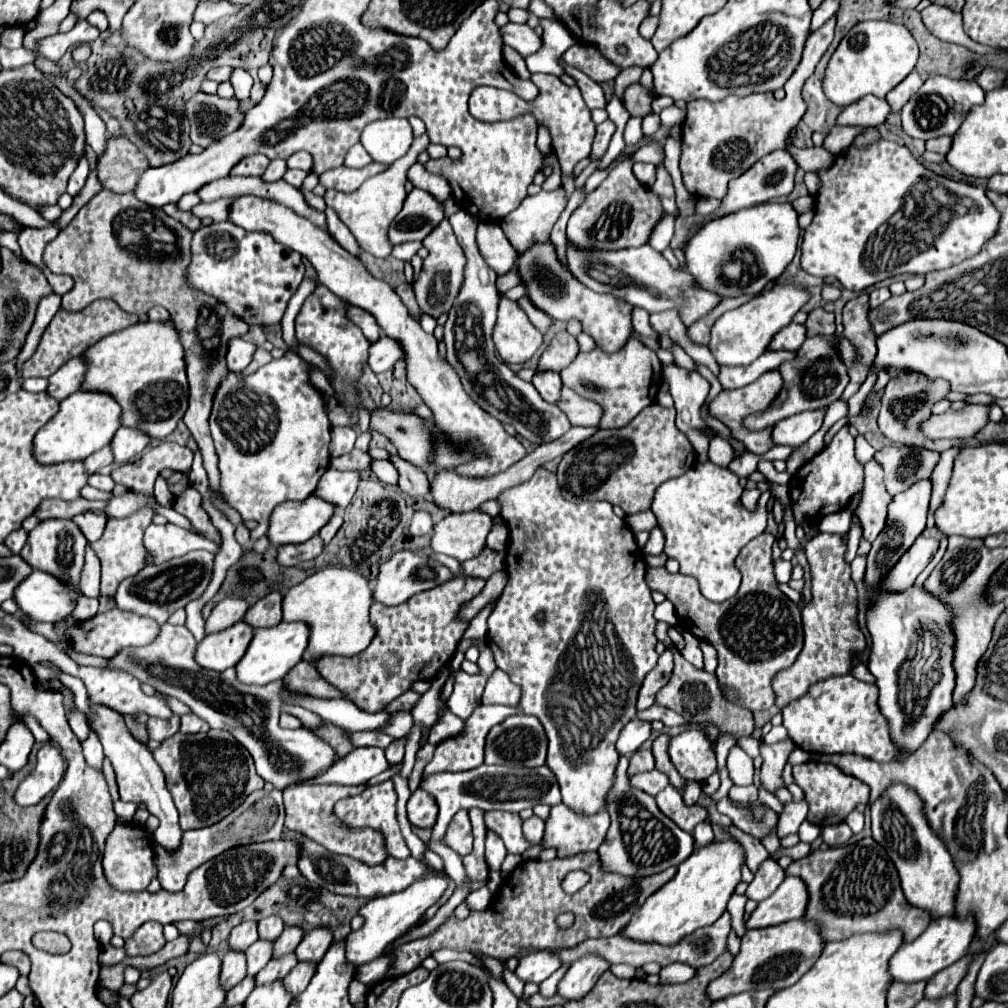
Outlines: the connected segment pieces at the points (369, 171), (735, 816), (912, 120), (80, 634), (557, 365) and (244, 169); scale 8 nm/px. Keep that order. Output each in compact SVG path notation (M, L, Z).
M371 163L363 169L349 169L349 167L339 167L339 169L331 169L325 171L323 175L319 175L319 183L325 189L335 189L335 191L343 191L343 193L351 193L355 191L367 177L377 175L379 171L383 171L385 165L379 163Z
M723 799L717 803L717 809L719 809L719 813L729 815L733 825L737 825L741 831L753 835L755 839L761 839L763 835L767 835L777 823L777 815L769 807L755 807L755 809L741 811L731 805L731 799Z
M943 75L929 77L901 111L903 131L909 137L917 137L923 141L927 141L931 137L941 137L941 135L953 135L959 129L959 125L963 123L967 111L973 105L981 105L983 101L985 101L985 91L973 79L971 81L951 79L951 77L943 77Z
M109 609L105 613L97 613L95 617L91 617L87 621L77 621L73 615L67 615L67 619L53 623L53 629L57 631L59 639L77 653L111 657L123 647L137 647L137 645L151 643L155 639L155 635L159 633L159 623L149 617L127 613L121 609Z
M563 329L563 331L559 331L559 333L551 339L549 347L543 351L537 369L561 371L561 369L565 369L565 367L575 359L577 353L579 353L577 337L571 335L567 329Z
M251 155L245 157L241 163L237 163L231 169L231 175L263 175L263 171L267 169L269 159L263 155Z

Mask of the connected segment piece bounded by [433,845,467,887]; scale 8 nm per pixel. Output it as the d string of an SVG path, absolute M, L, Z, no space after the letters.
M445 845L445 847L433 847L433 851L443 859L443 865L445 865L443 869L445 869L447 875L451 875L451 879L457 883L457 887L467 881L467 879L465 879L465 873L463 873L461 857L459 857L455 851L451 851L447 845Z

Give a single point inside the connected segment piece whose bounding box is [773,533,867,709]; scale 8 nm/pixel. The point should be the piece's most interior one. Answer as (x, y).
(832, 636)

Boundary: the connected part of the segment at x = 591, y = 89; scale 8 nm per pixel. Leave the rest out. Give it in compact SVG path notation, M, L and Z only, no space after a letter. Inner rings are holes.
M561 61L561 65L563 65L565 71L577 81L577 87L581 89L583 99L585 99L585 103L587 103L589 109L605 109L605 107L607 107L607 97L605 97L605 93L603 93L603 89L601 89L599 83L595 83L593 79L589 79L589 77L583 75L581 71L577 71L575 67L565 65L563 61Z

